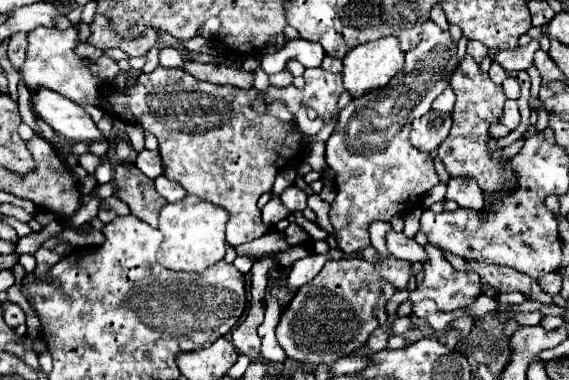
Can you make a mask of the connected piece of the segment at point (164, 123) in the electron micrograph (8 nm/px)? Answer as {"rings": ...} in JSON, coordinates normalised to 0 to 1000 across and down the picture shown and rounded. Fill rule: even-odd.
{"rings":[[[67,71],[53,82],[46,161],[35,176],[42,218],[56,239],[81,229],[102,239],[137,276],[165,276],[190,303],[214,308],[221,324],[239,324],[253,345],[274,355],[288,461],[299,476],[316,482],[327,508],[387,539],[404,561],[397,634],[408,650],[475,608],[475,597],[460,587],[450,534],[457,513],[478,497],[489,450],[510,434],[513,418],[520,424],[534,387],[545,382],[545,361],[534,355],[520,324],[520,297],[527,282],[552,287],[569,324],[580,324],[594,255],[608,239],[598,192],[580,192],[562,176],[538,182],[534,234],[517,224],[475,224],[464,239],[464,297],[453,297],[443,282],[443,266],[453,250],[446,229],[422,234],[404,224],[376,224],[366,213],[348,213],[320,182],[274,176],[267,192],[250,192],[232,229],[200,234],[197,224],[179,218],[134,145],[134,97],[137,82],[130,71],[112,82]],[[482,266],[496,266],[503,276],[503,287],[513,297],[510,318],[496,318],[475,297],[471,282]]]}

